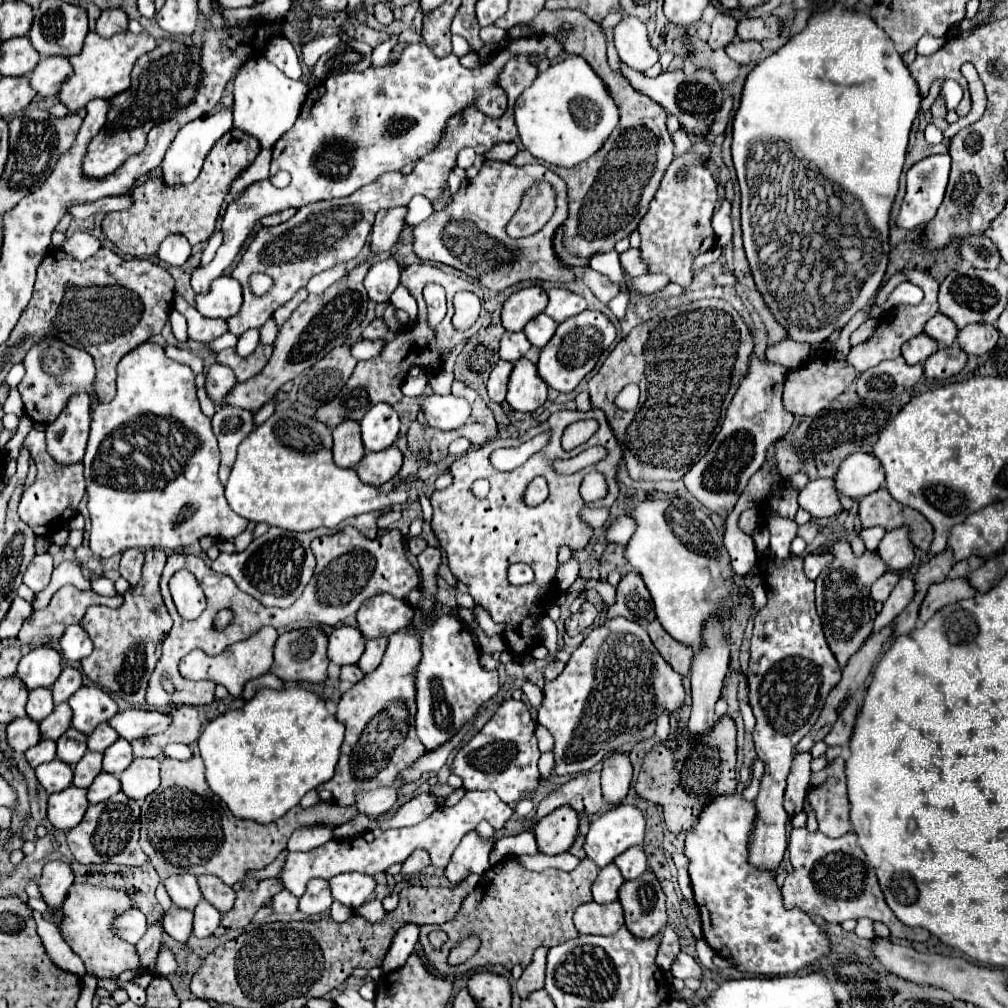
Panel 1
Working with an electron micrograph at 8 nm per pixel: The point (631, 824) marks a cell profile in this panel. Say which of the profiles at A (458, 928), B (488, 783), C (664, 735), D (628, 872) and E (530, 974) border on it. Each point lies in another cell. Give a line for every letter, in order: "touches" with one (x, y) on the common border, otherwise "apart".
A: touches (592, 861)
B: apart
C: apart
D: touches (624, 851)
E: apart

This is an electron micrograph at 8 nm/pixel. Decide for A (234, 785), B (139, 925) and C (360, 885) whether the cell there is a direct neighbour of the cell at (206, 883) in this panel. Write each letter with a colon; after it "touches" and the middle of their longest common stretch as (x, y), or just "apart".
A: apart
B: apart
C: apart

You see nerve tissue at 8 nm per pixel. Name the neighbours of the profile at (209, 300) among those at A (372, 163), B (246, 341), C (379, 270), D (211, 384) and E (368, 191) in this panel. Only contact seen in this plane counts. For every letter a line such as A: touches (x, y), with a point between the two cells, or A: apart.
A: touches (210, 286)
B: apart
C: apart
D: apart
E: touches (241, 296)

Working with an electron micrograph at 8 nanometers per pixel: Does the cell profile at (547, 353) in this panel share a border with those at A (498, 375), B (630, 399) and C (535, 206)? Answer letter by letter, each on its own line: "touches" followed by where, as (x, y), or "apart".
A: apart
B: apart
C: apart

